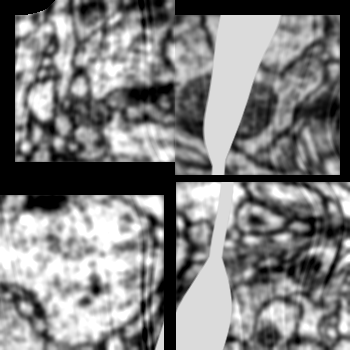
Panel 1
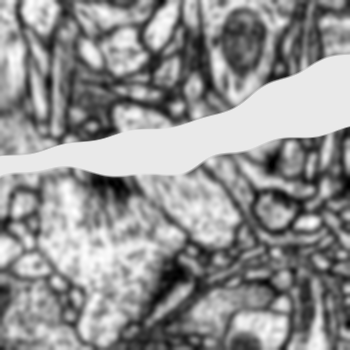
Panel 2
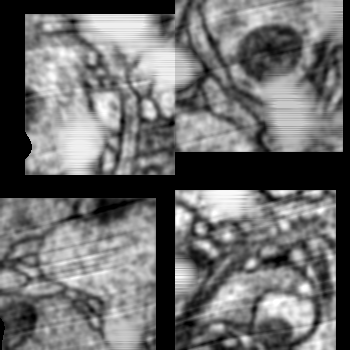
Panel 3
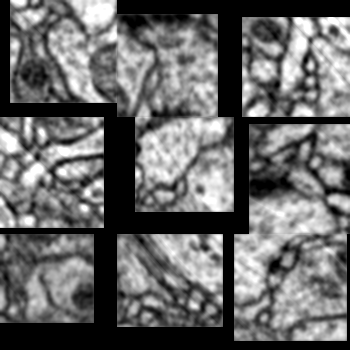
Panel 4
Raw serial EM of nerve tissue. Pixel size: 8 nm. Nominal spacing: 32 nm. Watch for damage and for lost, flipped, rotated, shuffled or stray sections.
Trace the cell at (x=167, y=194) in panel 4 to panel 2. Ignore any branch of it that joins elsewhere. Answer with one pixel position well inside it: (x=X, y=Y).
(x=220, y=259)

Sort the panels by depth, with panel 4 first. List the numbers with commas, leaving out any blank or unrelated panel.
4, 1, 3, 2

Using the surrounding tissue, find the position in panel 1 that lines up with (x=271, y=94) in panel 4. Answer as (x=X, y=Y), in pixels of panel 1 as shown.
(x=74, y=74)

